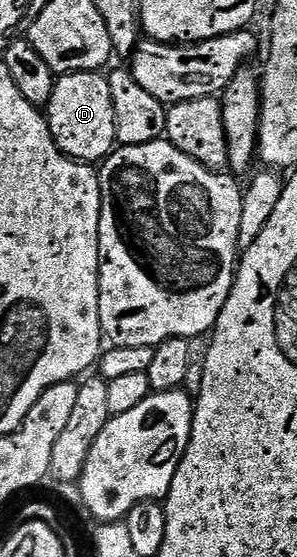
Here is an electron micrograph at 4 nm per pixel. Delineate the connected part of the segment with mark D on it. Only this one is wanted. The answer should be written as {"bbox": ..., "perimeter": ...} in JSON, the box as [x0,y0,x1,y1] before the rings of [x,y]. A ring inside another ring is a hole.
{"bbox":[46,70,117,164],"perimeter":[[[87,70],[59,75],[46,107],[46,117],[56,147],[76,162],[100,164],[117,149],[114,100],[103,73]]]}

